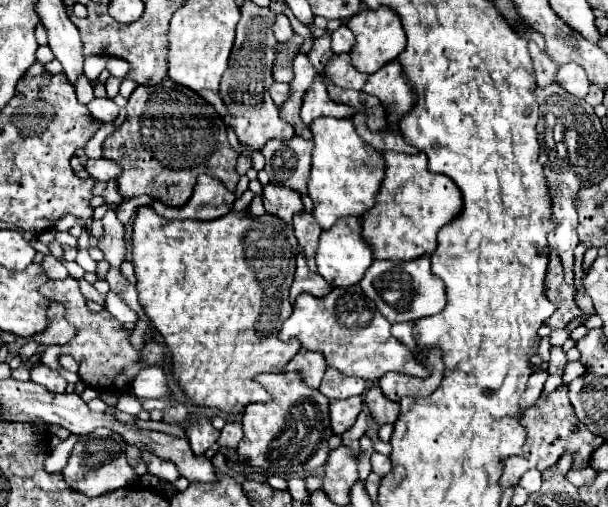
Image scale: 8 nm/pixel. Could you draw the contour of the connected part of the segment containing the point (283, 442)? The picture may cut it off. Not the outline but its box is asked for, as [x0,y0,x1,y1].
[237,374,333,478]

